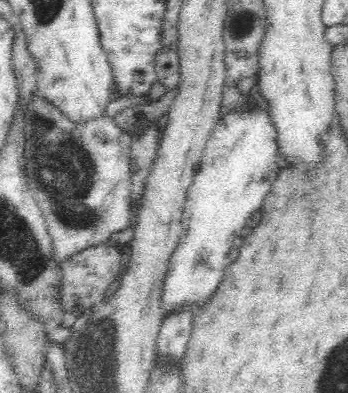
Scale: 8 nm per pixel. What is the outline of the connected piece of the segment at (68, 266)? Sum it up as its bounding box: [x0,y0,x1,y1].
[61,243,122,315]

